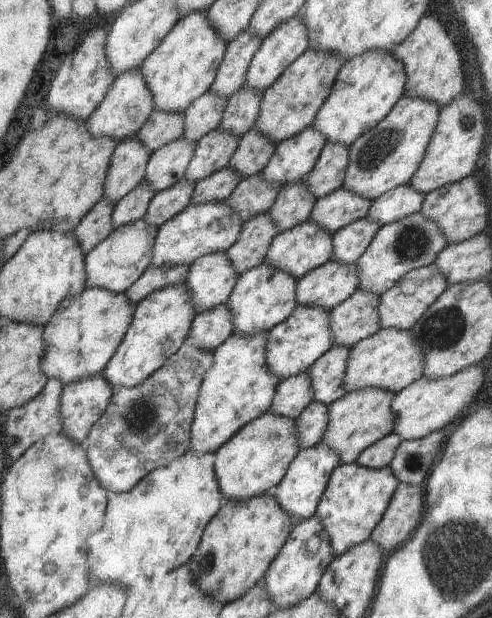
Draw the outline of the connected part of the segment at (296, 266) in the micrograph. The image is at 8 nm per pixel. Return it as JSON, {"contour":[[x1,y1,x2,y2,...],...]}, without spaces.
{"contour":[[306,221,293,229,279,232,269,246,268,256,264,263,271,267,282,269,294,278,304,277,306,273,321,267,333,258,333,234,314,221]]}

